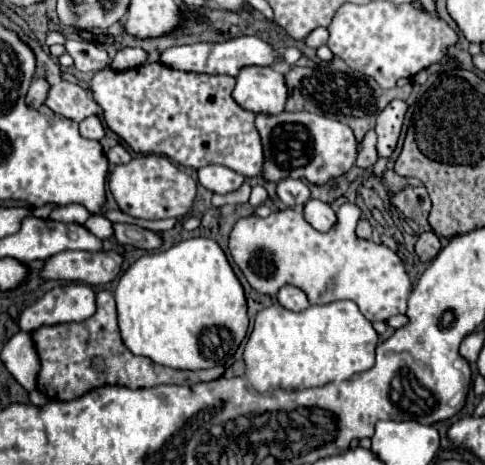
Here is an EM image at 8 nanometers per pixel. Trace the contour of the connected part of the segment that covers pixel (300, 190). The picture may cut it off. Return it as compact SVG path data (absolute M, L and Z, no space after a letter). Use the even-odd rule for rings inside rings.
M287 177L287 181L277 183L277 197L287 207L301 207L311 197L311 187L301 179Z

